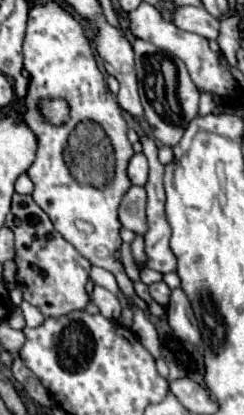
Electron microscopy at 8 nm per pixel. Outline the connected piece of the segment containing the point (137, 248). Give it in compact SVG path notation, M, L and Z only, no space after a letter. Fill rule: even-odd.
M135 235L133 243L131 243L131 251L133 251L133 259L137 263L145 261L145 245L143 245L143 237L141 235Z

